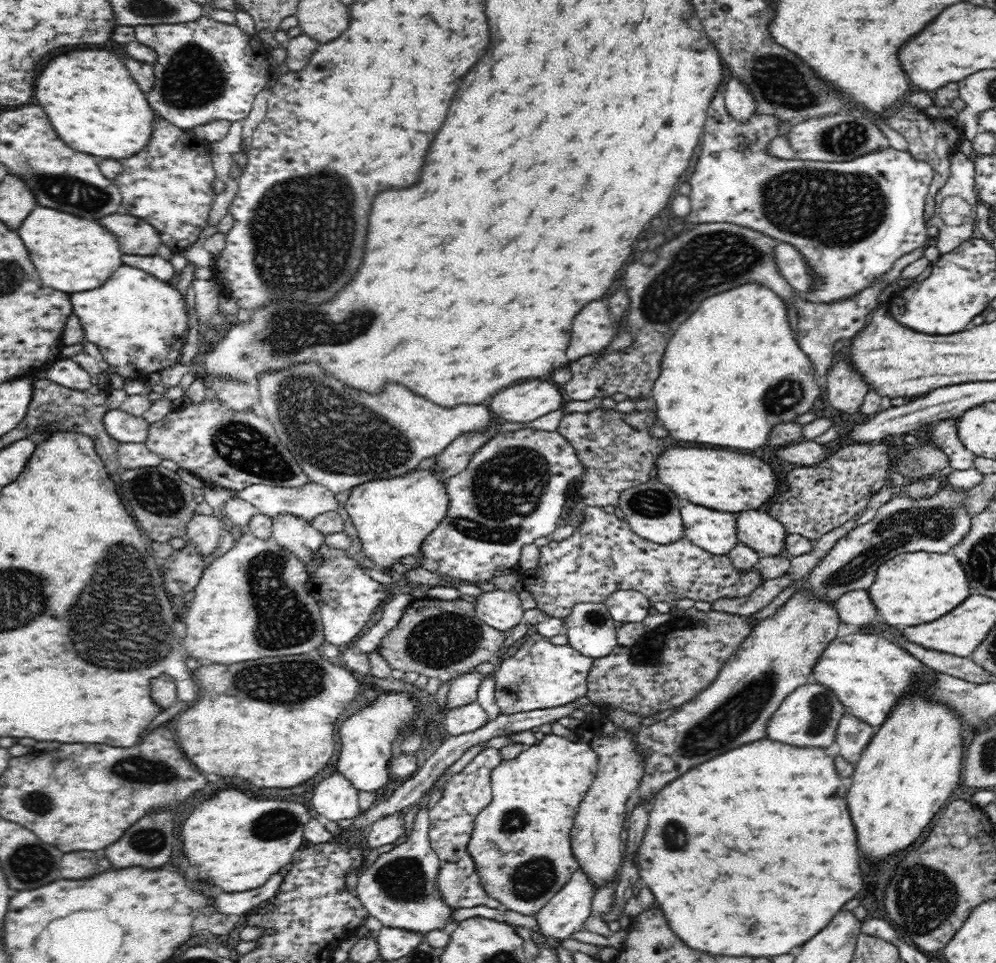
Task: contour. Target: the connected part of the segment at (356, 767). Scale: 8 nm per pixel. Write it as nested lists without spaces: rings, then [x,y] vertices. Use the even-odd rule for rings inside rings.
[[[384,692],[371,706],[350,716],[340,726],[342,747],[336,762],[336,772],[346,777],[359,792],[373,792],[385,787],[393,778],[389,772],[389,762],[400,728],[410,726],[410,720],[416,718],[416,710],[416,700],[410,698],[407,692]]]

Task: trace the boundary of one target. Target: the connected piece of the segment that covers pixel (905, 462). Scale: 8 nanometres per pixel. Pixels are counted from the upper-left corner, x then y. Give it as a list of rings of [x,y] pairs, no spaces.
[[[924,442],[896,460],[896,470],[909,482],[938,476],[939,472],[949,466],[948,457],[936,447]]]

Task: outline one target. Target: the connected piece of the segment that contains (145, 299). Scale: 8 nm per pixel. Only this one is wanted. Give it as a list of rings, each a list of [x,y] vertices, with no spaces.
[[[120,266],[112,274],[112,278],[100,288],[72,294],[72,306],[86,334],[85,340],[94,343],[99,348],[106,362],[114,366],[116,372],[124,380],[140,380],[140,382],[148,382],[149,374],[152,372],[158,373],[159,370],[180,363],[182,346],[186,342],[190,328],[186,305],[186,296],[182,295],[174,284],[160,280],[149,272],[130,268],[130,266]]]

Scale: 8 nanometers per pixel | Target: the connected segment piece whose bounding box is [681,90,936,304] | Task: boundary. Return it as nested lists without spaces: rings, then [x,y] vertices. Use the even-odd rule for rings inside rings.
[[[718,90],[708,108],[696,170],[688,180],[691,210],[681,220],[686,227],[731,222],[763,232],[776,240],[790,242],[804,255],[811,271],[821,282],[802,297],[814,303],[832,304],[835,300],[858,294],[872,284],[872,280],[878,280],[888,272],[896,260],[926,242],[929,224],[925,216],[925,200],[936,174],[930,164],[916,160],[907,150],[892,147],[838,163],[780,159],[770,154],[767,146],[778,136],[781,123],[777,116],[757,111],[748,120],[736,120],[726,109],[724,93]]]

